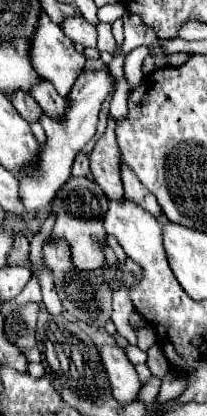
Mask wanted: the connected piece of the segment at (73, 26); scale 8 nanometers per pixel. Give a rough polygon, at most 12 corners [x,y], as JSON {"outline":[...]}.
{"outline":[[81,16],[61,28],[73,42],[97,48],[97,28]]}

